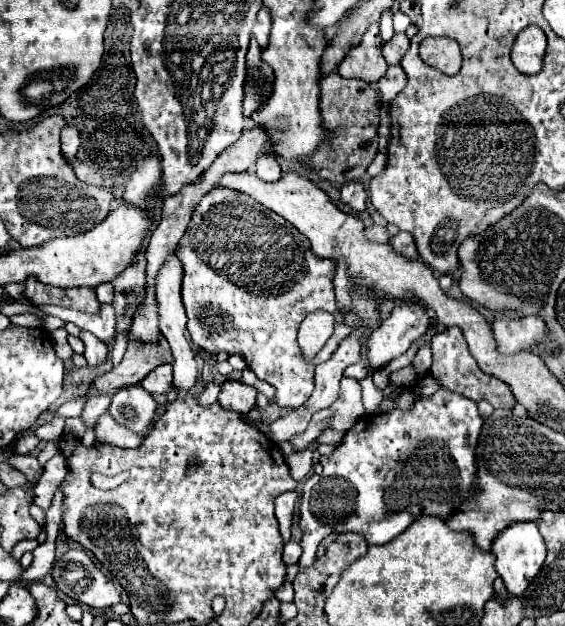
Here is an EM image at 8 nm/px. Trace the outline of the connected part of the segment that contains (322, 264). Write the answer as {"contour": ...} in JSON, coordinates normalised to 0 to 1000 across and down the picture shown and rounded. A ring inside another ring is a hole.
{"contour":[[[377,300],[359,316],[331,361],[331,371],[313,390],[313,412],[324,419],[324,486],[331,495],[331,527],[345,553],[384,565],[391,559],[423,565],[455,604],[476,610],[487,620],[487,642],[497,652],[529,652],[543,642],[558,620],[558,585],[579,578],[593,556],[625,530],[625,521],[611,514],[600,498],[589,463],[593,419],[558,409],[547,383],[504,348],[455,326],[444,313],[405,300]],[[558,495],[579,495],[593,502],[593,530],[582,546],[561,562],[554,575],[536,575],[526,550],[526,527],[533,511]]]}

